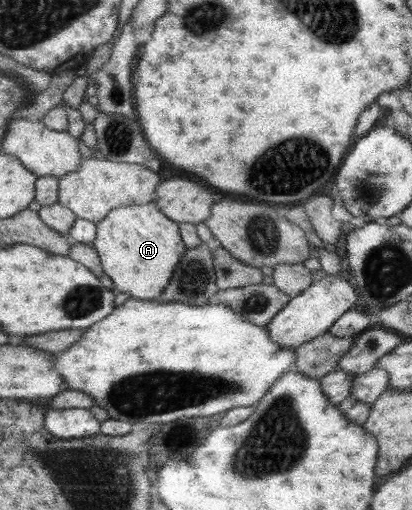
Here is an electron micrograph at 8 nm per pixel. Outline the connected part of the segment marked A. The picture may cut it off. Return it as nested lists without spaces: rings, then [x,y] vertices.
[[[157,203],[124,206],[113,209],[105,220],[97,224],[96,240],[91,243],[98,251],[104,272],[112,280],[115,292],[126,293],[135,299],[159,299],[174,276],[177,265],[186,254],[188,245],[180,233],[180,225],[161,212]]]

